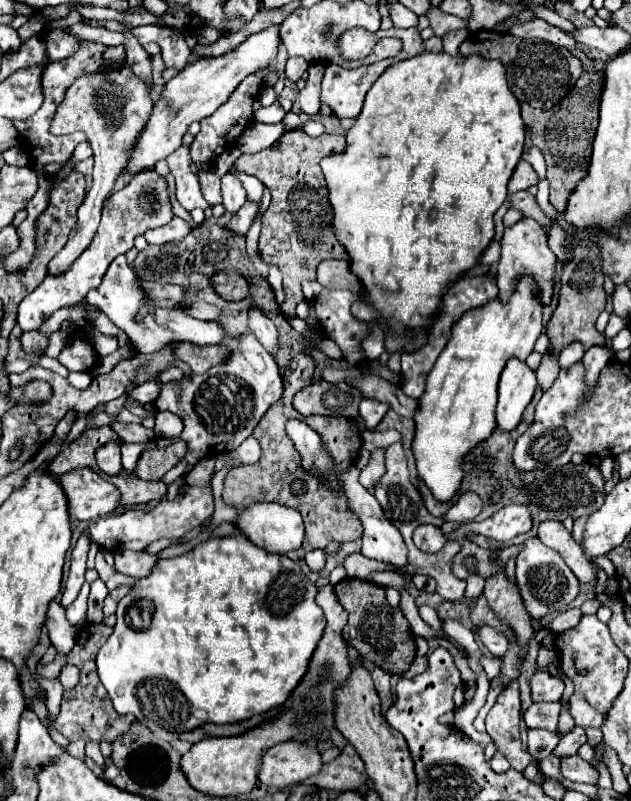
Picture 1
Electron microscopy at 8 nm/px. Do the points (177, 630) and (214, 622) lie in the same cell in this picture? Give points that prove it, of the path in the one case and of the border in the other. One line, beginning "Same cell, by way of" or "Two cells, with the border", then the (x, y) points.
Same cell, by way of (179, 627)

